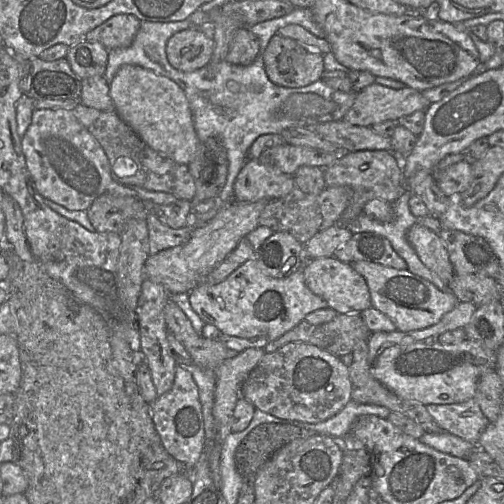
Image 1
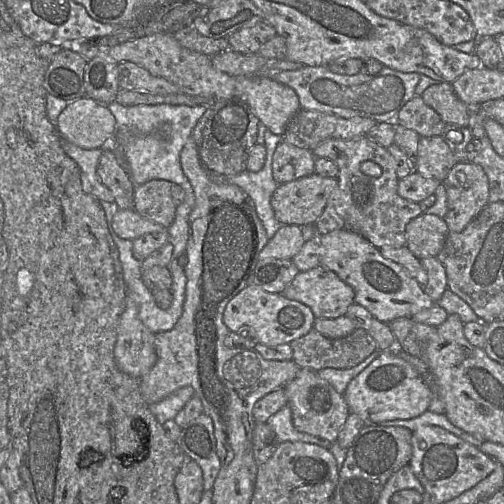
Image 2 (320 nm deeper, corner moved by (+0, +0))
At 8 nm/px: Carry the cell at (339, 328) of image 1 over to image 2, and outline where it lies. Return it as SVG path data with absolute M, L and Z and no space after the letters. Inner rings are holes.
M312 328L306 335L293 340L290 347L293 351L292 361L300 368L310 369L315 372L325 368L352 368L378 350L373 337L361 328L356 328L350 335L338 339L327 338Z

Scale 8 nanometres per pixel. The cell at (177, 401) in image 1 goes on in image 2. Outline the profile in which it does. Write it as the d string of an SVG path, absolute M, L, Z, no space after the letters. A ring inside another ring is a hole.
M205 413L181 428L178 445L186 458L194 460L203 474L204 491L212 490L220 469L212 420Z

